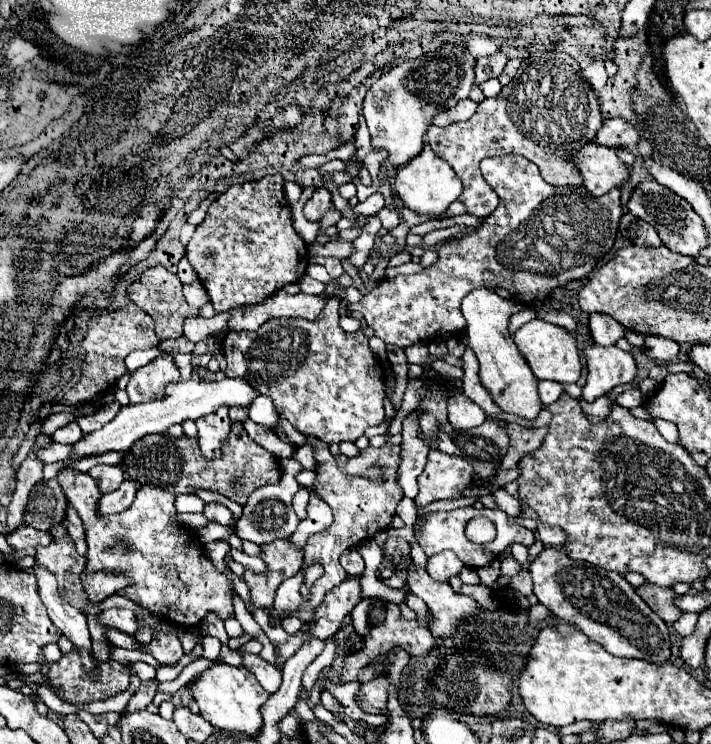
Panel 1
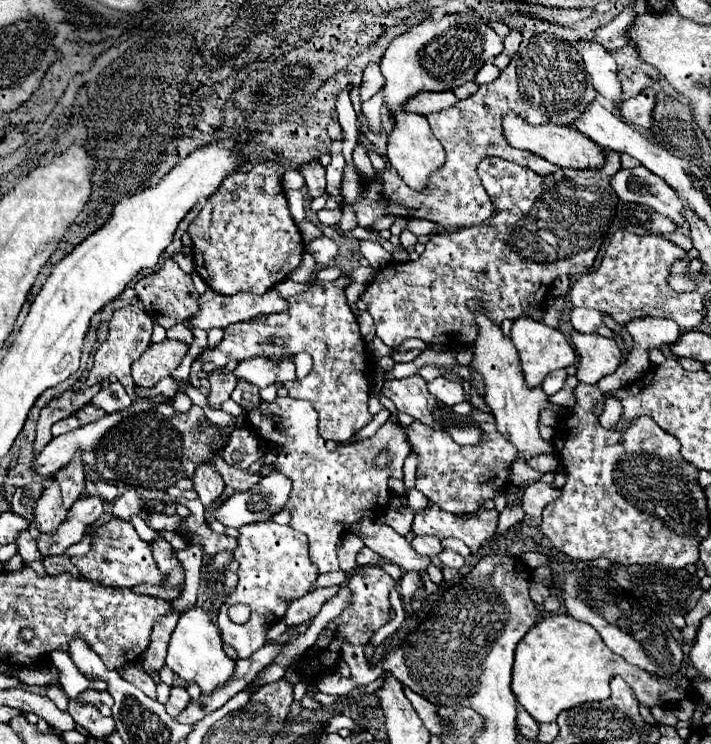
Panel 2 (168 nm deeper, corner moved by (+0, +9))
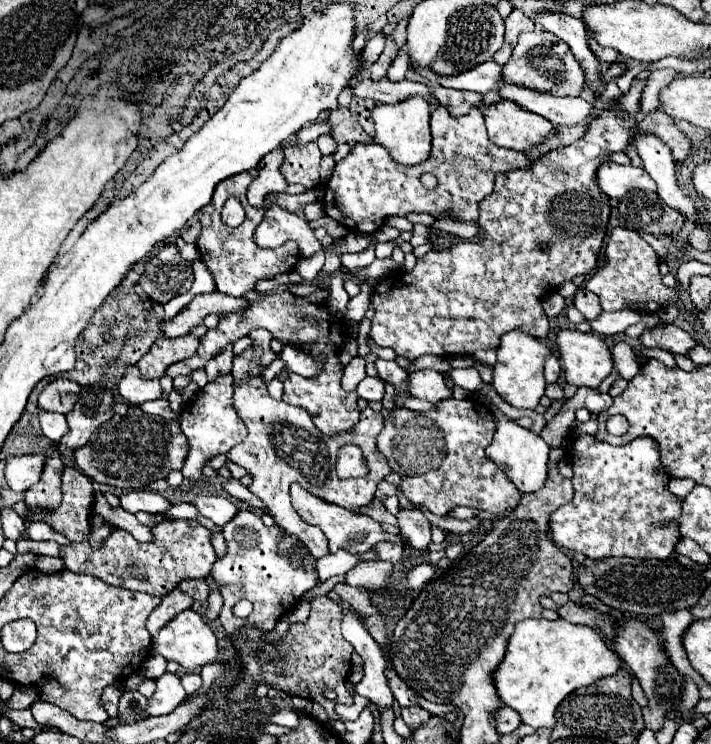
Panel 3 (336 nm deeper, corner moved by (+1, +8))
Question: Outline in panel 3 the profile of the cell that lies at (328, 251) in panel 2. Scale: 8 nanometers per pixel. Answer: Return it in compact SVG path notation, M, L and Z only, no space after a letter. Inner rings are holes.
M277 204L267 206L263 220L255 230L253 240L259 248L279 248L287 240L295 240L299 244L301 256L305 258L313 256L323 248L321 242L315 238L313 230L309 228L307 220L303 220L293 212L287 212Z

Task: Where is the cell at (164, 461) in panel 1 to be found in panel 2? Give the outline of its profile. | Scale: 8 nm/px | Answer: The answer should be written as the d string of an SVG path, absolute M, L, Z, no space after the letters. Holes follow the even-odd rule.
M192 405L188 413L176 413L170 419L158 411L130 415L130 419L124 419L108 435L104 435L100 447L96 449L96 467L100 477L106 481L122 481L126 485L150 489L168 489L182 477L194 477L194 471L200 465L210 463L222 475L226 487L234 491L248 491L254 483L260 481L260 473L250 473L228 465L220 457L220 449L216 449L218 439L224 439L222 429L210 425L202 407L198 405Z

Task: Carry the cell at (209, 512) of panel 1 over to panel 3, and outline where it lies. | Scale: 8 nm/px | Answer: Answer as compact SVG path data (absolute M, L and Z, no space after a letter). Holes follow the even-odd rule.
M229 372L229 374L219 376L217 380L207 382L207 386L201 388L195 394L195 398L185 404L185 408L179 416L181 432L187 436L187 444L189 444L189 452L187 452L183 468L181 468L185 478L193 478L195 482L201 482L203 480L203 464L207 458L225 454L227 450L231 450L233 446L237 446L239 442L245 440L247 428L239 420L239 416L231 404L231 396L233 396L233 376Z

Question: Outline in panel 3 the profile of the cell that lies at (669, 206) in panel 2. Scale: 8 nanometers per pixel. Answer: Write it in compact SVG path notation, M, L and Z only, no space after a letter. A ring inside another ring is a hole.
M603 162L595 172L597 186L601 192L605 192L609 198L623 198L631 190L651 190L655 192L655 182L643 168L635 166L621 166L615 162Z

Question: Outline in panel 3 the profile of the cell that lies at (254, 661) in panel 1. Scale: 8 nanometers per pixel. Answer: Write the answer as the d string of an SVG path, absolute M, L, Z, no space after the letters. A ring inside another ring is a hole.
M237 510L237 514L221 528L221 532L227 542L227 552L225 556L217 558L211 568L211 578L215 580L217 590L223 596L223 608L219 614L219 622L223 624L229 638L245 622L261 624L263 630L273 630L277 620L285 612L291 612L307 590L317 586L315 558L307 554L303 558L303 564L299 568L293 568L287 558L277 554L277 542L281 538L281 528L279 526L267 528L261 522L261 516L251 510ZM243 598L253 604L253 612L251 616L247 616L247 620L241 620L233 614L233 606Z

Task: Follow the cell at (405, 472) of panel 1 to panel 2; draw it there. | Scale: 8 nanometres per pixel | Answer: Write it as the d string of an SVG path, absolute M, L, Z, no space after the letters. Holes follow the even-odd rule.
M412 489L408 493L408 507L412 507L414 511L420 511L424 507L428 507L428 499L418 491L418 489Z

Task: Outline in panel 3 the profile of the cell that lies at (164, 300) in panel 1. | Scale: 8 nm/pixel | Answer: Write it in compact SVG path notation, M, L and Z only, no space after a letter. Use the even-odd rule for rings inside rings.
M167 242L159 254L147 260L139 278L147 296L159 304L167 304L171 298L185 294L193 284L193 264L183 260L175 242Z

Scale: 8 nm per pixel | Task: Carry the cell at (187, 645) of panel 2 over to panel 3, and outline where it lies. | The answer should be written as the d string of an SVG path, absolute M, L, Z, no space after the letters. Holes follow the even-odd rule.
M185 610L181 614L177 614L171 622L167 622L153 638L153 650L157 654L161 654L167 660L175 660L179 666L183 666L185 670L193 672L203 668L205 664L215 662L217 658L217 638L213 634L213 630L205 624L205 620L193 612L193 610Z

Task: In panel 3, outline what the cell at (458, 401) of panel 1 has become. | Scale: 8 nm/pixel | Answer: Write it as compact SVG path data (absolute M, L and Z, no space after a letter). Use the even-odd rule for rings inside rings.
M417 370L407 376L407 388L411 396L429 400L429 402L439 402L451 396L451 390L445 386L445 380L439 372L435 370Z

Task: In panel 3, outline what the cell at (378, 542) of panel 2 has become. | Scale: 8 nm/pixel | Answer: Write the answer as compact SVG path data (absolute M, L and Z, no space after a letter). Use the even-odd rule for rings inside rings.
M291 484L291 504L295 508L295 512L311 526L317 526L329 540L329 552L335 554L339 548L351 552L351 554L363 554L367 550L371 550L377 542L401 542L401 538L397 538L395 534L387 534L381 530L379 522L375 522L369 516L361 516L355 514L347 508L335 506L331 502L325 500L317 500L311 492L303 490L299 484Z

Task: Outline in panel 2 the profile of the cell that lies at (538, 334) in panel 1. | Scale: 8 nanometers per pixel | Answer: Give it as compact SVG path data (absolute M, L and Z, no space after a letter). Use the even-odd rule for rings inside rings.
M520 317L514 321L512 325L512 333L510 333L510 339L512 343L516 345L518 349L518 355L520 355L520 361L522 361L522 371L524 371L524 377L528 381L528 385L542 385L542 379L552 373L554 369L566 369L570 365L576 363L576 353L574 353L574 347L566 341L564 333L560 333L558 329L554 327L548 327L532 317Z

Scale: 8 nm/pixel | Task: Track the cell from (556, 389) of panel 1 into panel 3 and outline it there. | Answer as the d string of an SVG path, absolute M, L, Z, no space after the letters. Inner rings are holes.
M549 356L549 358L545 360L545 380L547 380L549 384L553 384L553 382L559 378L559 372L561 372L559 360L557 360L555 356Z

